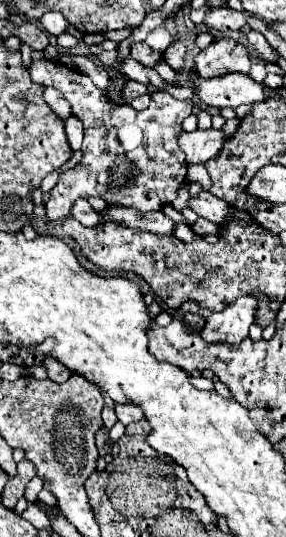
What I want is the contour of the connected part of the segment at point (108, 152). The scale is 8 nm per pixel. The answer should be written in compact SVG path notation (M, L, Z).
M33 61L29 67L31 79L43 87L55 87L59 89L65 99L71 103L71 111L77 119L83 121L85 127L85 139L81 145L81 161L73 169L65 169L59 177L59 183L51 189L51 197L45 203L47 217L49 219L67 219L69 211L75 203L77 197L101 197L107 205L125 205L125 207L135 207L141 211L161 211L161 207L169 201L175 199L179 185L185 181L187 175L187 163L185 155L177 145L177 135L181 133L181 123L185 117L193 113L193 103L191 101L177 101L165 91L157 91L151 95L151 105L143 111L133 109L131 105L113 105L107 95L93 85L93 81L79 73L77 69L69 69L57 61Z

